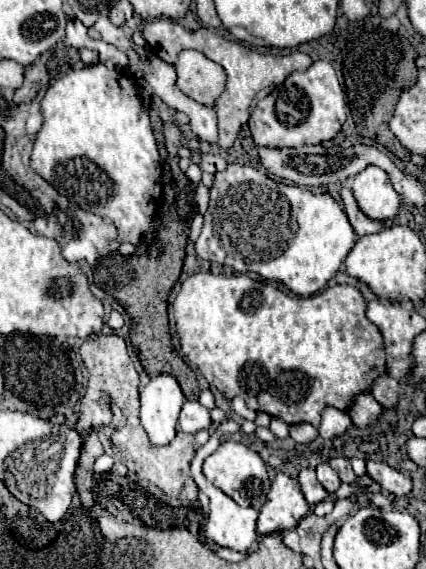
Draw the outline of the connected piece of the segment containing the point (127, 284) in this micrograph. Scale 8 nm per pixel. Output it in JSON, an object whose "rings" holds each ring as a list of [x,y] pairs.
{"rings":[[[169,208],[171,212],[161,212],[163,224],[169,228],[161,228],[157,230],[157,242],[153,246],[153,254],[141,254],[141,256],[121,256],[117,252],[101,258],[95,268],[95,284],[107,292],[113,294],[113,298],[117,298],[123,308],[127,310],[127,314],[131,316],[131,344],[145,368],[145,372],[149,376],[157,376],[157,374],[171,374],[177,378],[177,382],[181,384],[183,394],[187,396],[187,400],[199,400],[199,384],[195,378],[195,372],[185,364],[185,360],[175,352],[173,348],[173,340],[171,340],[171,332],[169,332],[169,318],[167,318],[167,298],[169,292],[173,288],[173,284],[179,280],[183,262],[185,262],[185,246],[187,246],[187,238],[189,238],[189,222],[185,222],[185,212],[183,208],[175,210]]]}

